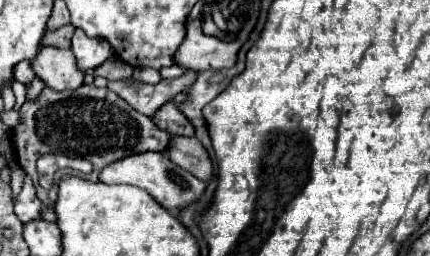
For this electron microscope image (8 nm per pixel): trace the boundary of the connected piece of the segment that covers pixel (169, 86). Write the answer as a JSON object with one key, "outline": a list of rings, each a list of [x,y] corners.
{"outline":[[[185,71],[177,79],[163,79],[157,85],[147,85],[147,83],[135,83],[133,87],[127,87],[123,81],[111,81],[107,87],[115,91],[119,97],[123,97],[135,111],[153,117],[153,113],[167,103],[173,95],[185,91],[191,87],[195,81],[197,73]]]}

